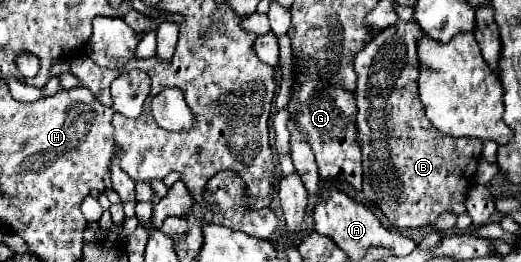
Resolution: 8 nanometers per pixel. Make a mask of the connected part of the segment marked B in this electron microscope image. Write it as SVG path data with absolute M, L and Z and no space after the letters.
M402 22L388 26L382 34L374 36L362 52L358 52L354 60L354 70L358 74L356 80L356 128L358 142L362 146L362 166L364 166L364 186L362 196L366 204L374 210L380 222L388 230L398 230L408 234L412 230L420 230L432 226L438 216L446 210L454 214L466 212L466 196L474 186L474 176L478 168L478 158L482 154L482 144L478 138L450 138L440 134L424 116L424 108L418 98L418 54L416 40L420 36L420 26L414 22Z

